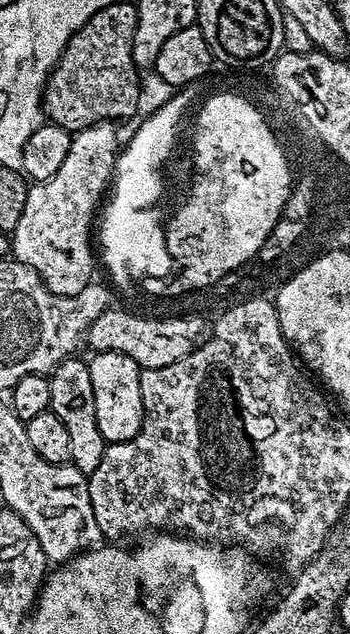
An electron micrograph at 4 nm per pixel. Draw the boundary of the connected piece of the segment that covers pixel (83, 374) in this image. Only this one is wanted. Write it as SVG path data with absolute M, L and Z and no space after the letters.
M70 355L54 367L49 377L51 387L50 410L67 427L67 435L71 439L69 461L83 474L91 474L99 467L99 459L103 459L103 451L107 442L99 431L99 423L95 419L95 387L91 387L91 371L88 364L80 361L77 355Z

